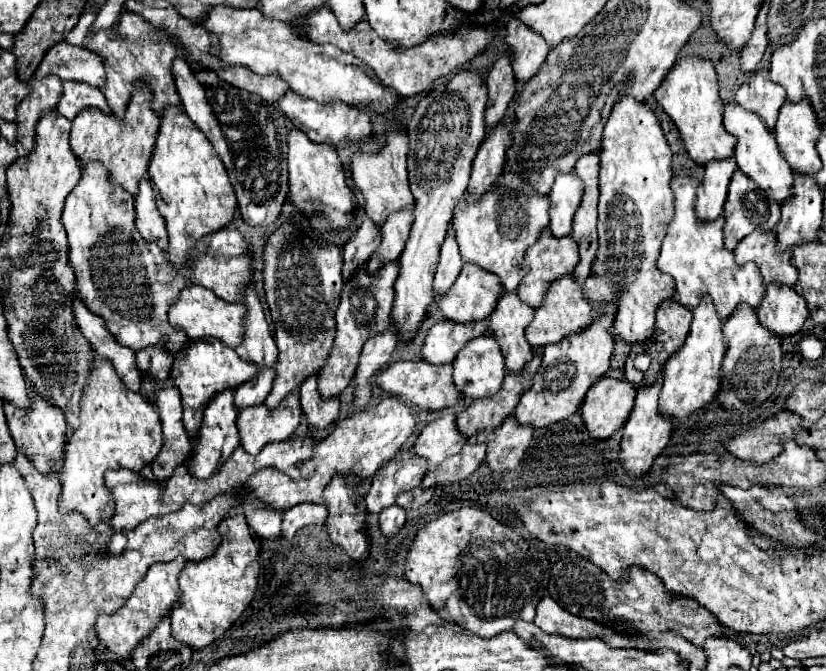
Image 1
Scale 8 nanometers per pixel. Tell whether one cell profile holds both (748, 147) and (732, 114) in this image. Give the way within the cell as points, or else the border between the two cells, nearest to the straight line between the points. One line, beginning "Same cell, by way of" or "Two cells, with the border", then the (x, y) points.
Same cell, by way of (756, 132)

